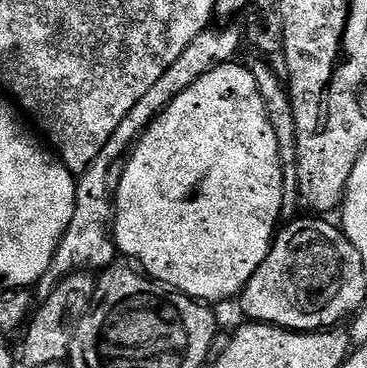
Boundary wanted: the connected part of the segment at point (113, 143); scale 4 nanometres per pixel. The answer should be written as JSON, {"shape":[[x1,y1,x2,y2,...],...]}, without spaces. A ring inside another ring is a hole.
{"shape":[[209,26,202,34,198,34,198,38,194,38,194,42,190,42,190,46,186,46,186,50,178,54,178,62,174,62,174,66,170,66,170,70,166,70,166,74,162,74,162,78,158,78,158,82,154,82,150,91,137,102,134,110,130,110,130,114,122,118,118,130,114,130,102,154,98,154,94,162,90,162,87,170,79,173,76,180,74,218,70,218,70,226,66,226,66,234,62,234,58,242,58,250,46,274,39,282,38,291,41,297,49,296,61,280,74,272,103,270,117,263,118,249,116,240,112,237,114,197,116,187,120,184,120,176,124,173,128,154,135,148,140,135,163,114,166,106,174,102,174,98,178,98,178,94,182,94,182,90,190,90,190,86,194,86,194,82,198,82,202,74,210,74,210,70,214,70,220,64,233,63,239,57,236,55,240,52,242,32,241,29,239,32,238,29,232,27,236,26]]}

